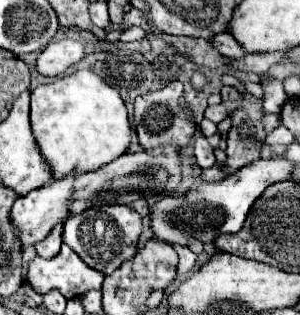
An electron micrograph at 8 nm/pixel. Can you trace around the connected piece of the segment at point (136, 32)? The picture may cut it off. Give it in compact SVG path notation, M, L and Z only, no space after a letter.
M133 26L121 34L120 40L123 42L132 42L136 40L142 40L143 38L146 38L147 35L149 35L147 31L140 27Z

